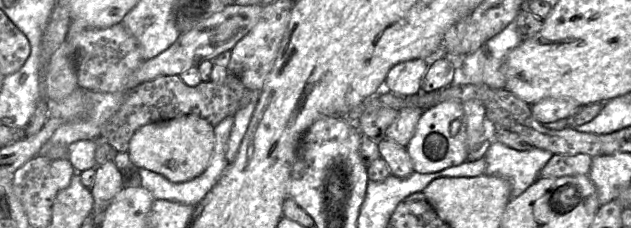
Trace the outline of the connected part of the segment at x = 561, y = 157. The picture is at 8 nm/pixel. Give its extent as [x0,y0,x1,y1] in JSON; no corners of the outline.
[539,154,592,177]

